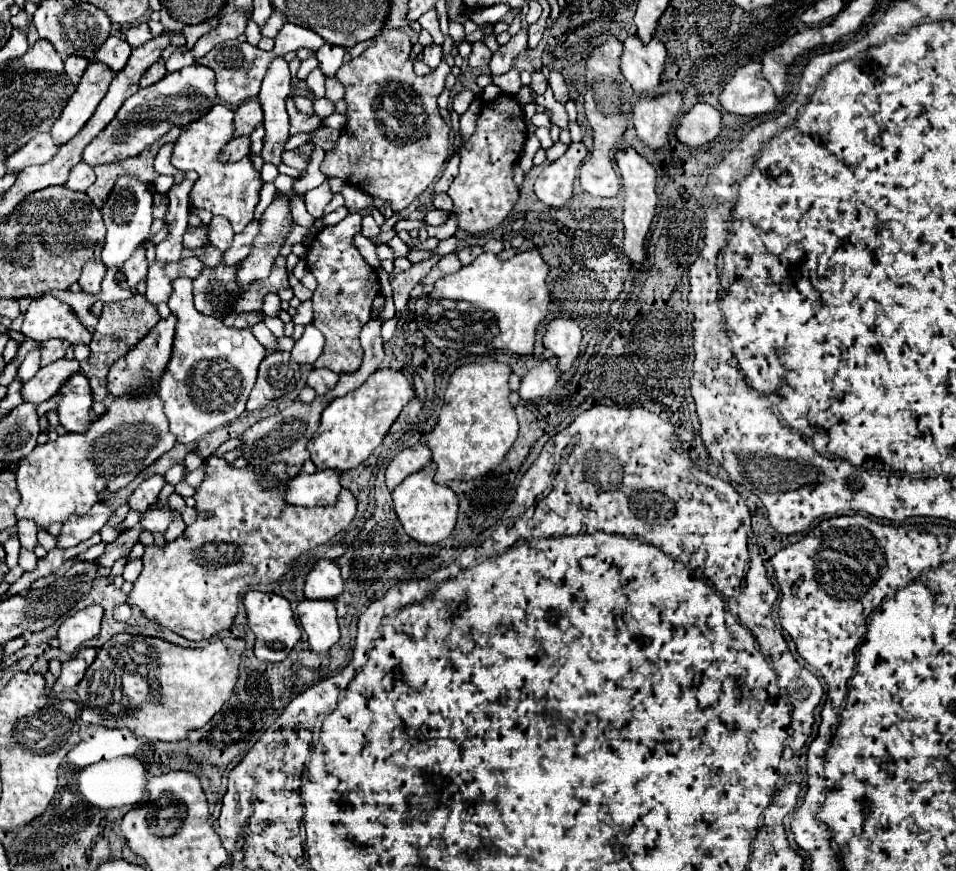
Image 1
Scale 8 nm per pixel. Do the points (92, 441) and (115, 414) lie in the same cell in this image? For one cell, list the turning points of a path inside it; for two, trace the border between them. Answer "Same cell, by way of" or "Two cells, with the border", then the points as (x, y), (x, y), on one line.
Same cell, by way of (102, 429)

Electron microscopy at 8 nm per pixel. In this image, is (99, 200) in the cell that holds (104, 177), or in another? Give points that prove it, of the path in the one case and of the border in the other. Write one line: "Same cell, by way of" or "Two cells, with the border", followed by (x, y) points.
Same cell, by way of (104, 189)

